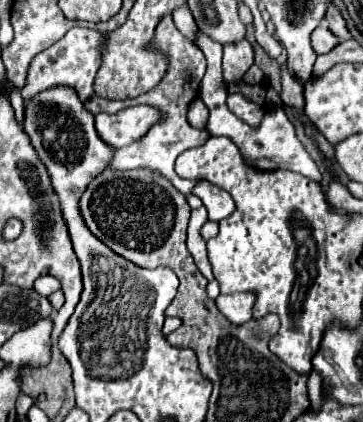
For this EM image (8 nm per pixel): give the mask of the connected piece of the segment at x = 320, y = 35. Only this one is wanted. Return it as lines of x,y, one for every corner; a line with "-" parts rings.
321,23
313,33
311,33
311,47
317,55
331,51
337,45
337,37
327,29
325,23

